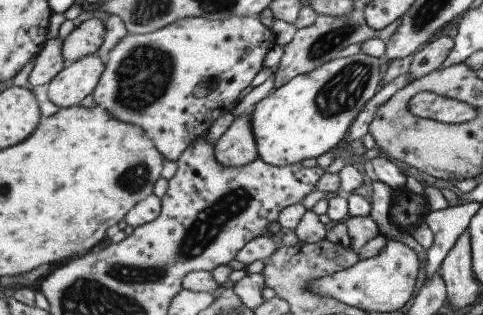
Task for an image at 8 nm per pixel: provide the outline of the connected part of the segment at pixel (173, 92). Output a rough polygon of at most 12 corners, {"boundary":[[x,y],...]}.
{"boundary":[[255,16],[125,34],[93,101],[160,157],[233,108],[275,45]]}

